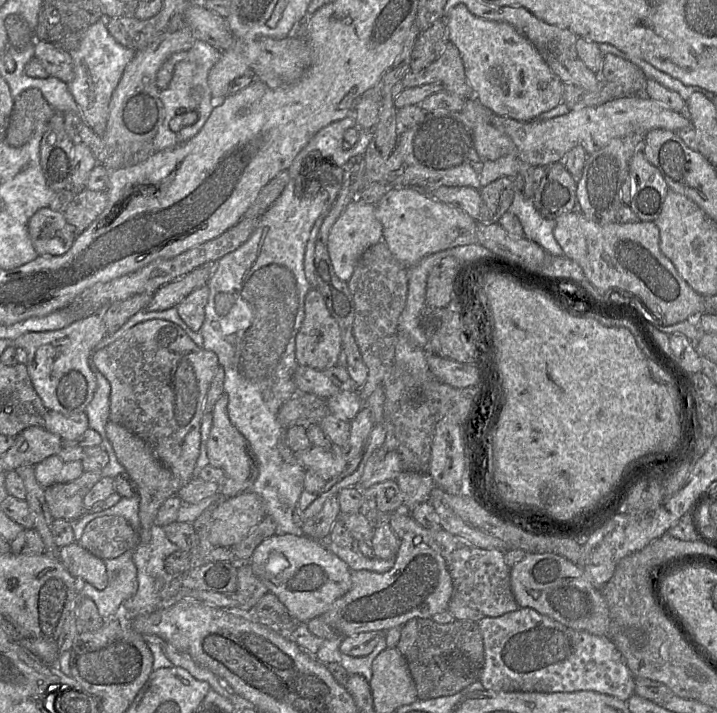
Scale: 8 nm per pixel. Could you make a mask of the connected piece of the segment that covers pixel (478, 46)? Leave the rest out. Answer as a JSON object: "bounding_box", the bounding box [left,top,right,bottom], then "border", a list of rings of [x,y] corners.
{"bounding_box":[444,4,564,121],"border":[[[457,4],[444,21],[449,41],[460,52],[473,97],[492,113],[530,121],[562,102],[564,83],[527,37],[512,25],[477,17],[464,4]]]}

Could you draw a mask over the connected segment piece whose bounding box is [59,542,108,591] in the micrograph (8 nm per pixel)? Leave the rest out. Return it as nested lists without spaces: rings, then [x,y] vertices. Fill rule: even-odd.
[[[77,542],[59,548],[59,560],[79,582],[85,582],[97,590],[108,584],[107,570],[103,560],[92,555]]]

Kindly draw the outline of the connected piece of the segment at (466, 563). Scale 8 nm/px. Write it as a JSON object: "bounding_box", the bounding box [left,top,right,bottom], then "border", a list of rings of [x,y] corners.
{"bounding_box":[389,510,519,622],"border":[[[396,510],[390,515],[389,525],[399,539],[419,536],[445,560],[452,579],[452,595],[447,611],[456,620],[478,622],[484,617],[499,617],[519,608],[510,586],[510,568],[504,562],[504,553],[498,549],[482,549],[470,541],[444,529],[429,530],[419,525],[410,513]]]}

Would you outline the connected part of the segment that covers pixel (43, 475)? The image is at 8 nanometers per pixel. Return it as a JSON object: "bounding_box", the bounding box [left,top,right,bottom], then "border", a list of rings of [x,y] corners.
{"bounding_box":[34,455,84,488],"border":[[[58,455],[50,456],[34,467],[36,480],[43,488],[74,481],[84,473],[82,461],[65,462]]]}

